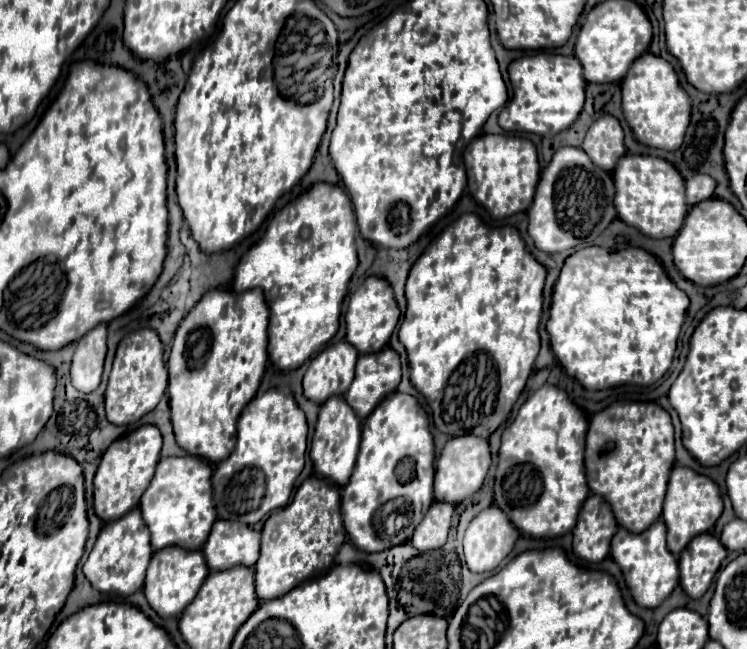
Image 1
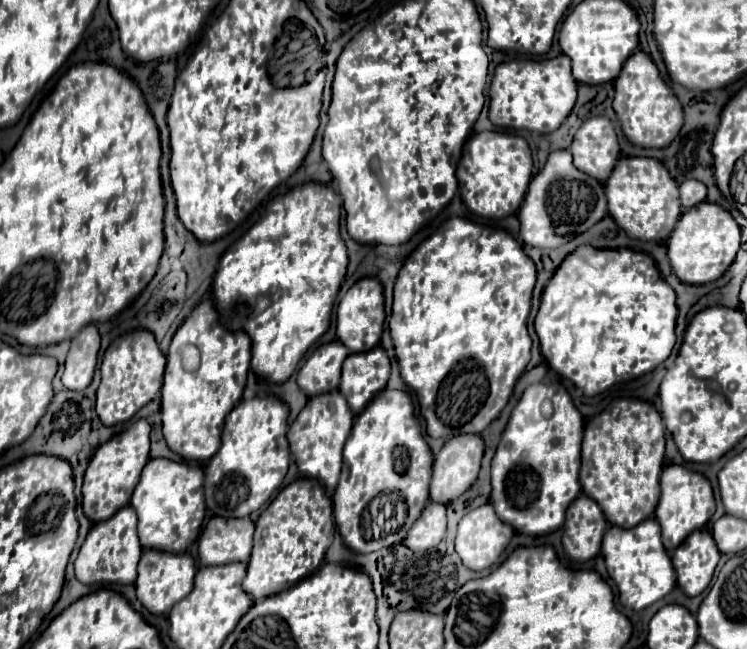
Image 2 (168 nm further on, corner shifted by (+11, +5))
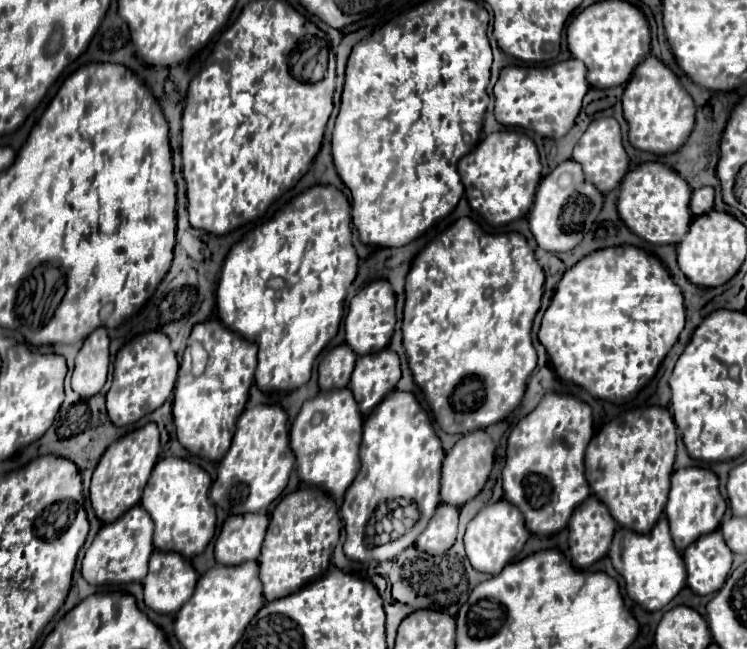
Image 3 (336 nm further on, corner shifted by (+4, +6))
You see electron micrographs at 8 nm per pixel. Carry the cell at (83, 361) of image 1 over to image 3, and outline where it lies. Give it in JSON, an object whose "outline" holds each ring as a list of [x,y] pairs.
{"outline":[[[96,328],[80,348],[76,356],[76,368],[72,374],[72,390],[82,398],[98,394],[108,376],[110,352],[108,352],[106,328]]]}

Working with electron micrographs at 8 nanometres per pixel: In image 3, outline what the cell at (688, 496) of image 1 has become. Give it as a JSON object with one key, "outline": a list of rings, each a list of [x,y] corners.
{"outline":[[[680,468],[672,476],[672,488],[668,496],[666,518],[670,522],[672,540],[678,552],[684,552],[696,538],[718,530],[726,512],[726,500],[718,490],[718,476],[706,468]]]}

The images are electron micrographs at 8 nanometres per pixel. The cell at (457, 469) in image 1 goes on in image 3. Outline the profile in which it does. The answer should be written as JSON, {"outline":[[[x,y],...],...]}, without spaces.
{"outline":[[[474,430],[462,436],[456,442],[456,446],[446,454],[444,464],[442,464],[442,488],[440,488],[442,502],[460,508],[468,500],[472,500],[484,488],[490,476],[492,464],[494,464],[494,442],[484,430]]]}

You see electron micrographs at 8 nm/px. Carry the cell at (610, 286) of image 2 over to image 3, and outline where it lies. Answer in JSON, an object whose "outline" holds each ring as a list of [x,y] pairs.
{"outline":[[[636,246],[602,248],[584,256],[572,266],[556,286],[556,294],[544,312],[538,332],[554,372],[600,400],[622,404],[634,398],[656,374],[668,350],[684,328],[684,298],[664,264]]]}

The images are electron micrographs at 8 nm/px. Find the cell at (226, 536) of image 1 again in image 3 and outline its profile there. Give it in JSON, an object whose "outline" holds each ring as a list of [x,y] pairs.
{"outline":[[[266,512],[230,516],[224,522],[214,546],[216,562],[236,566],[248,560],[256,560],[260,556],[266,528],[268,528]]]}

